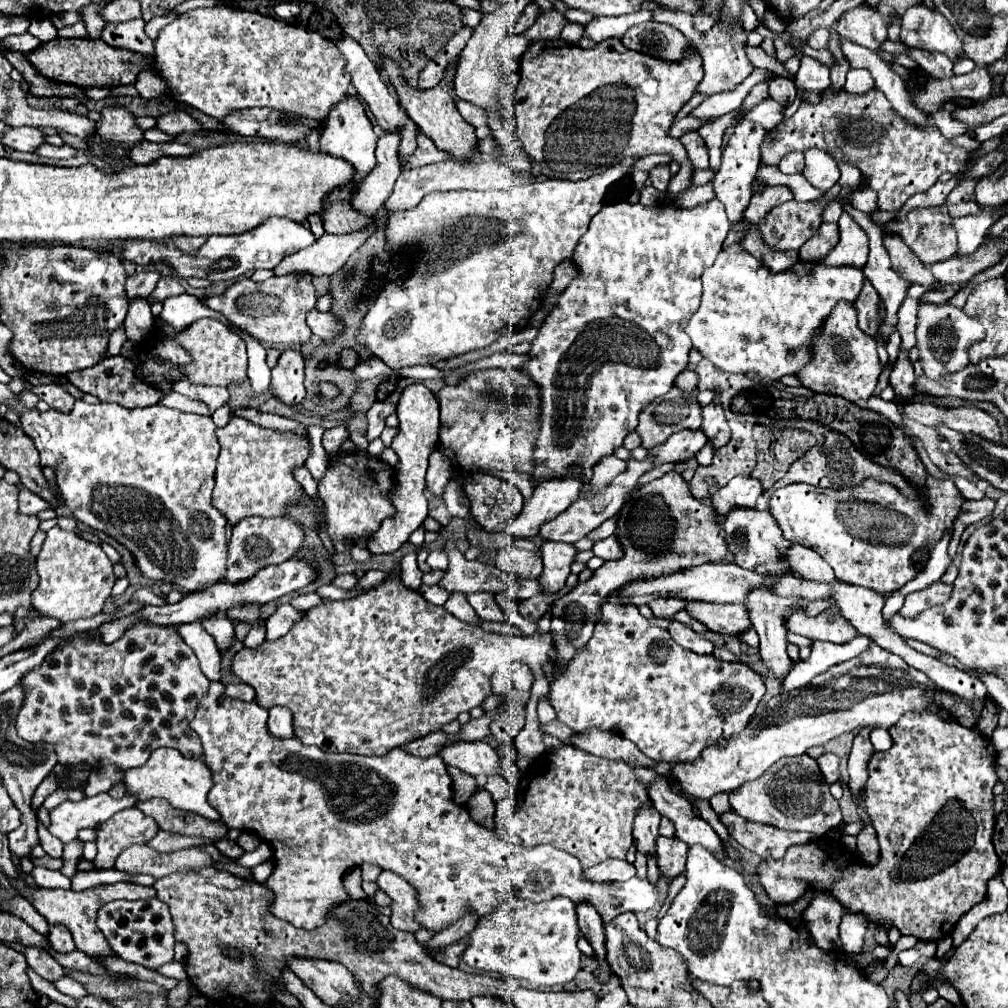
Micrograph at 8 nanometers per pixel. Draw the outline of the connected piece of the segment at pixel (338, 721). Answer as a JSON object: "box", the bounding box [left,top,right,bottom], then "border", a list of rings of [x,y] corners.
{"box":[231,572,553,756],"border":[[[387,572],[385,580],[369,592],[349,600],[323,600],[319,606],[305,610],[303,618],[285,636],[265,640],[257,648],[243,646],[233,656],[231,670],[241,682],[255,688],[255,700],[261,708],[283,706],[291,710],[293,730],[301,744],[315,744],[323,752],[385,756],[393,748],[441,730],[457,714],[481,706],[491,694],[489,680],[501,660],[525,660],[535,676],[529,702],[537,704],[549,694],[549,680],[543,666],[549,662],[547,652],[553,648],[553,638],[553,632],[505,636],[469,626],[447,608],[429,604],[421,592],[407,588],[401,582],[401,574]]]}

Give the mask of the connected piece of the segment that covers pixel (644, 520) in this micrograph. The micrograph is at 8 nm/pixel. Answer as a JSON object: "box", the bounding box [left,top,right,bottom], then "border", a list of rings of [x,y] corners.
{"box":[551,470,733,664],"border":[[[675,470],[631,492],[617,518],[617,540],[621,544],[623,558],[605,562],[599,570],[595,570],[591,580],[577,584],[571,592],[555,600],[551,622],[551,630],[557,632],[555,648],[559,656],[555,664],[565,664],[565,660],[569,660],[569,656],[573,656],[573,652],[589,640],[593,634],[593,616],[597,616],[597,608],[611,592],[619,590],[627,582],[637,578],[657,578],[709,562],[733,562],[733,554],[727,548],[717,512],[713,506],[697,500],[691,494],[689,482],[685,482]]]}

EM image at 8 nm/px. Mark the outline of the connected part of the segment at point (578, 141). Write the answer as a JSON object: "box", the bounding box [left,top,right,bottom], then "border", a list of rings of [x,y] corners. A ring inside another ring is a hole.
{"box":[513,38,703,194],"border":[[[607,38],[591,50],[583,50],[577,44],[565,40],[537,40],[527,46],[521,56],[519,84],[513,96],[515,118],[517,118],[517,138],[523,142],[525,152],[533,164],[541,166],[545,178],[563,180],[583,180],[605,172],[607,168],[625,160],[625,156],[649,156],[667,154],[681,166],[681,180],[671,180],[669,194],[679,194],[693,186],[693,162],[681,140],[669,136],[669,128],[677,112],[691,100],[697,92],[697,84],[703,80],[701,54],[689,48],[685,56],[677,62],[657,60],[649,54],[629,50],[617,38]],[[647,80],[657,80],[657,92],[645,94],[641,86]]]}

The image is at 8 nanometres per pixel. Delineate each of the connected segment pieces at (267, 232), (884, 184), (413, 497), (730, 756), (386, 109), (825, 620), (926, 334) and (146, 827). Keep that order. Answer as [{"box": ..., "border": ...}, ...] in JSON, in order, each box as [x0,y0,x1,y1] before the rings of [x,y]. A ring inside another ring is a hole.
[{"box":[121,218,315,282],"border":[[[269,218],[257,228],[243,232],[243,234],[233,234],[233,236],[209,236],[207,242],[201,246],[197,254],[181,254],[177,248],[169,248],[163,242],[155,240],[129,240],[125,248],[121,250],[121,256],[135,264],[151,264],[155,260],[165,260],[181,278],[209,278],[213,282],[217,280],[235,280],[241,274],[253,272],[257,268],[275,268],[279,260],[285,256],[311,246],[315,242],[313,232],[309,230],[307,224],[289,220],[289,218]]]},{"box":[761,88,979,212],"border":[[[827,88],[819,94],[817,104],[801,102],[799,110],[791,118],[785,118],[779,126],[767,132],[761,144],[761,164],[777,166],[781,158],[791,152],[805,152],[809,148],[819,148],[827,152],[835,162],[847,162],[851,166],[857,166],[865,178],[863,184],[877,192],[877,208],[897,212],[913,194],[929,190],[941,174],[945,172],[957,174],[965,164],[965,160],[971,156],[971,152],[979,148],[979,142],[975,142],[967,134],[949,142],[941,136],[941,132],[937,132],[937,128],[933,128],[933,132],[921,132],[921,128],[913,128],[913,124],[905,124],[905,120],[901,120],[901,116],[897,116],[893,108],[891,108],[891,122],[887,124],[885,118],[889,110],[877,106],[877,96],[881,98],[879,90],[871,90],[867,94],[851,94],[845,88],[841,88],[839,92]]]},{"box":[367,384,439,554],"border":[[[411,384],[401,392],[399,398],[399,434],[393,438],[391,448],[399,456],[399,464],[395,466],[395,480],[401,492],[393,496],[393,504],[397,504],[397,516],[393,520],[385,520],[377,530],[377,536],[369,540],[367,548],[373,554],[387,554],[395,552],[403,542],[407,542],[409,534],[417,530],[423,520],[427,518],[427,498],[423,494],[425,488],[425,472],[427,472],[427,458],[437,448],[437,428],[439,428],[439,402],[437,396],[423,384]]]},{"box":[673,644,987,800],"border":[[[871,644],[867,652],[863,652],[861,656],[843,662],[839,666],[829,668],[827,672],[823,672],[821,676],[815,676],[805,688],[801,688],[799,692],[789,692],[783,696],[773,696],[763,712],[759,712],[757,716],[751,718],[751,722],[747,724],[745,732],[739,732],[737,736],[733,736],[733,740],[725,740],[725,744],[721,744],[721,748],[705,748],[705,752],[701,754],[701,760],[697,760],[697,764],[675,764],[673,766],[673,776],[679,780],[683,794],[687,796],[695,796],[695,798],[705,798],[709,800],[711,796],[719,794],[719,792],[731,792],[733,788],[743,786],[745,782],[757,780],[765,774],[765,770],[769,766],[773,766],[777,760],[781,758],[789,758],[789,756],[801,756],[807,752],[807,748],[811,746],[825,746],[829,740],[841,736],[843,732],[859,732],[861,728],[891,728],[893,724],[897,724],[907,712],[933,712],[937,716],[941,716],[947,722],[955,722],[955,716],[941,708],[933,698],[927,696],[927,692],[931,692],[933,696],[951,696],[953,700],[965,702],[977,716],[983,712],[987,698],[981,700],[969,700],[969,698],[961,698],[953,692],[947,692],[943,688],[939,688],[937,684],[933,684],[929,678],[923,678],[925,674],[911,668],[903,658],[883,650],[877,644]],[[911,676],[921,676],[923,682],[911,682]]]},{"box":[333,34,417,156],"border":[[[343,34],[339,40],[333,42],[337,46],[337,50],[341,52],[341,56],[345,58],[345,72],[351,76],[351,84],[357,88],[359,96],[367,102],[367,106],[371,108],[373,116],[377,118],[377,124],[383,128],[383,130],[389,130],[389,128],[401,128],[403,130],[403,142],[401,142],[401,152],[399,156],[405,156],[409,152],[413,152],[415,148],[415,134],[417,134],[417,126],[413,124],[413,120],[409,120],[409,116],[405,116],[405,112],[401,110],[399,106],[399,100],[395,94],[391,94],[389,86],[381,80],[381,74],[377,72],[375,64],[367,58],[367,54],[363,52],[363,48],[357,44],[357,40],[353,40],[351,36]]]},{"box":[785,606,859,642],"border":[[[805,606],[793,608],[785,616],[785,628],[787,632],[807,636],[813,640],[827,640],[827,642],[849,642],[855,636],[859,636],[859,630],[841,614],[839,606],[831,606],[829,610],[817,614],[817,616],[807,616]]]},{"box":[917,304,985,380],"border":[[[919,304],[919,320],[917,320],[917,346],[919,346],[919,360],[923,360],[925,376],[937,380],[943,374],[955,372],[965,368],[969,362],[967,348],[983,340],[985,330],[981,324],[969,316],[965,316],[963,308],[949,306],[949,304]]]},{"box":[95,806,159,868],"border":[[[137,806],[115,812],[97,826],[95,868],[113,868],[113,860],[133,844],[147,844],[159,832],[157,822],[143,814]]]}]

